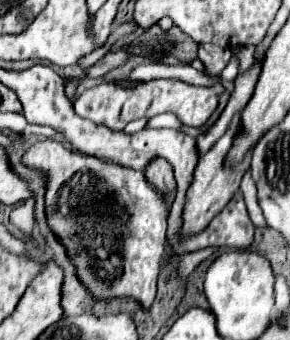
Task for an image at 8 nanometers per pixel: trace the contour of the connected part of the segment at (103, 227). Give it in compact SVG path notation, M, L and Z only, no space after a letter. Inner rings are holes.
M56 140L38 142L22 156L22 162L44 174L46 178L46 222L66 248L68 260L76 268L76 276L90 296L98 300L132 298L150 310L156 298L156 278L160 272L160 256L168 228L170 204L166 196L150 186L144 170L132 170L116 162L104 162L96 156L84 156L64 148Z

